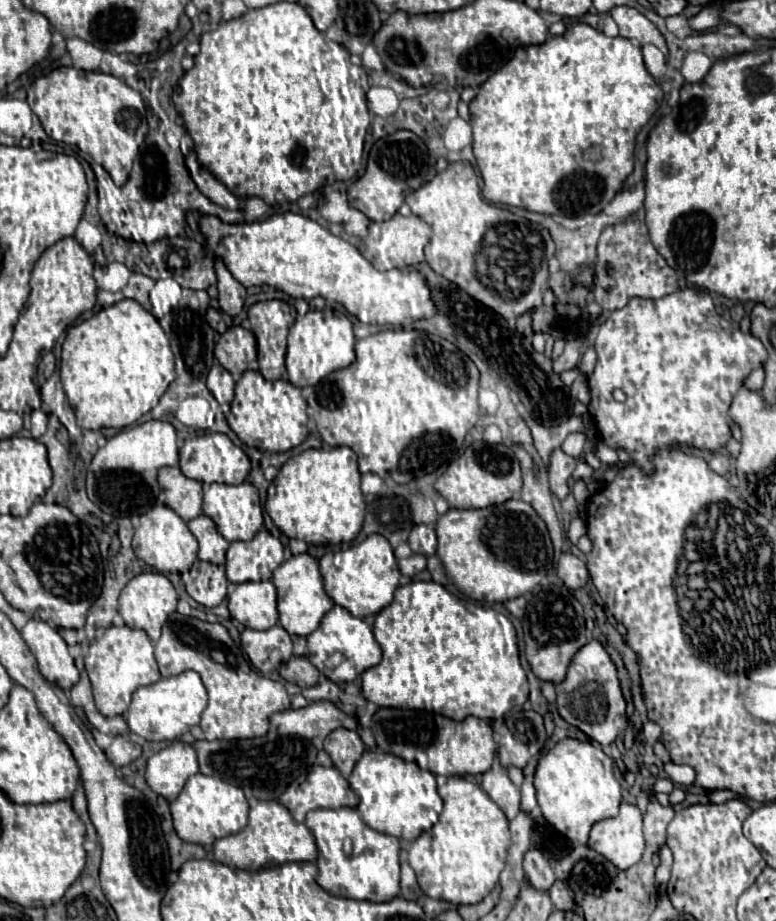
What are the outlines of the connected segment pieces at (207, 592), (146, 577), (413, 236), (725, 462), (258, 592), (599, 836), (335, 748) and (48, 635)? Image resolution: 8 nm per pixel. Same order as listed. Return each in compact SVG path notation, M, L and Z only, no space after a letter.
M197 559L191 567L191 583L187 585L187 593L197 603L211 609L211 607L217 607L225 599L227 585L229 581L221 565L213 565L213 563Z
M141 573L133 577L119 597L119 613L125 619L125 625L145 631L151 643L157 643L161 627L167 621L167 617L175 611L175 607L177 607L177 591L163 573Z
M397 213L393 219L383 221L383 223L371 223L369 225L369 235L363 239L359 251L361 255L377 269L377 271L387 271L387 269L407 269L413 265L423 263L423 249L431 239L431 227L419 219L417 215L403 217Z
M713 453L713 459L709 461L709 467L711 467L715 473L719 473L719 475L727 475L731 463L729 463L729 457L727 457L727 455L723 455L723 453Z
M259 581L259 583L241 583L235 585L235 591L229 595L229 613L233 619L237 619L247 629L265 631L277 625L277 593L275 585L271 581Z
M621 803L617 817L603 819L593 825L587 845L619 869L629 869L639 863L645 851L643 815L639 807Z
M335 729L325 739L325 751L329 753L333 765L339 769L339 773L347 779L355 767L355 763L361 759L365 745L359 739L355 731L349 729Z
M29 619L21 629L21 637L29 645L33 657L37 659L41 675L49 683L55 683L63 691L69 691L79 681L79 671L67 651L67 643L55 627L39 619Z

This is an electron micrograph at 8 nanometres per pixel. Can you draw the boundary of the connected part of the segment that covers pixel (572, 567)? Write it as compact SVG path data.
M563 553L557 565L557 575L563 579L563 583L569 589L579 589L587 583L587 567L581 559L577 559L573 553Z

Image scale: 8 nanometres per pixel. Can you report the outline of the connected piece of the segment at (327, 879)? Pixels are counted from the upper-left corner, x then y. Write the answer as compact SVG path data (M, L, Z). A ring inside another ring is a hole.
M315 809L307 813L307 829L313 833L319 857L317 883L331 895L361 899L361 901L389 901L399 895L399 839L379 833L365 825L361 815L351 809Z

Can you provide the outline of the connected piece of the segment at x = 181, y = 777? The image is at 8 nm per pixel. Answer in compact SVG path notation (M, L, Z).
M173 741L147 761L145 779L149 787L169 803L177 799L185 781L199 771L195 749L189 743Z

